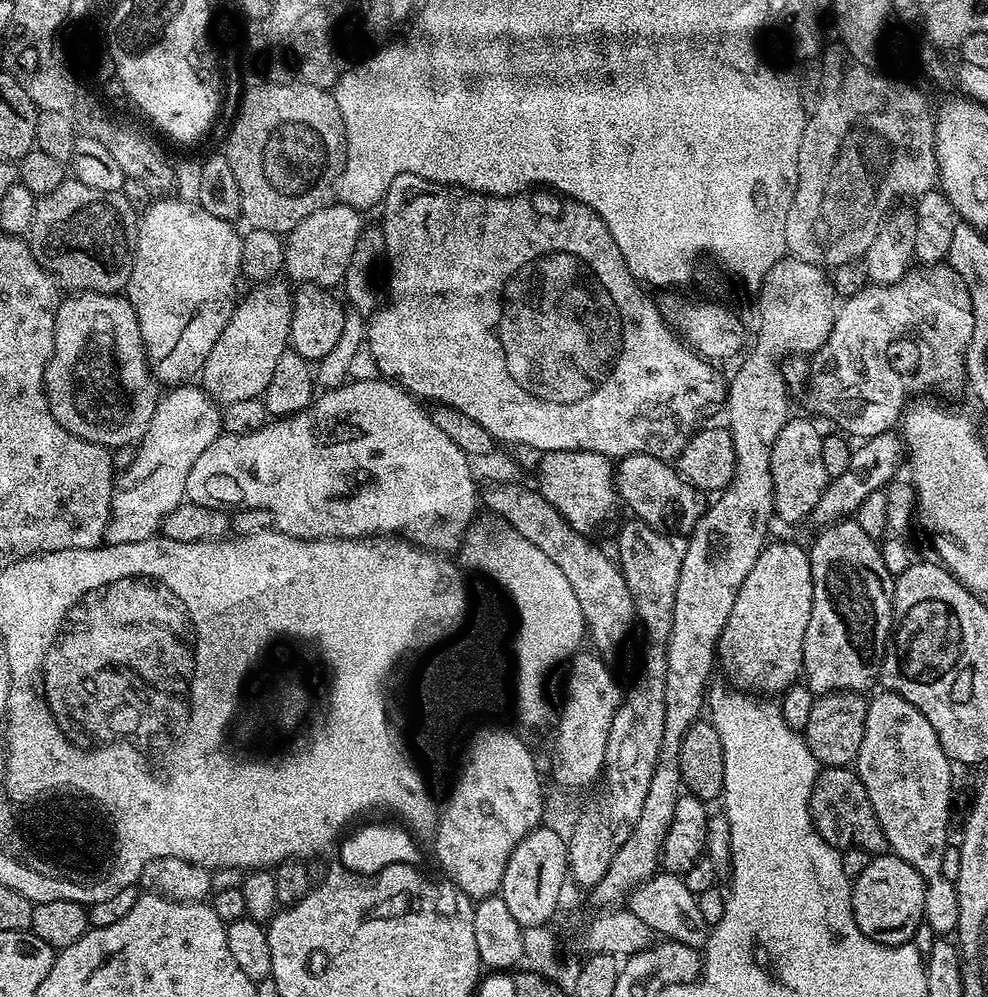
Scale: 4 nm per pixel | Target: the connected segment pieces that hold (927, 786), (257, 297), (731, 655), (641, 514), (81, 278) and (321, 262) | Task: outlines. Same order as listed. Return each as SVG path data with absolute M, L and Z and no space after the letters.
M880 690L872 700L869 699L867 703L867 714L864 718L863 736L859 743L859 752L856 755L854 761L854 770L863 784L869 799L869 804L872 808L873 816L875 817L880 828L884 831L885 837L888 840L888 847L895 855L900 856L910 866L914 866L914 870L918 870L918 874L924 877L926 883L924 885L924 918L923 923L929 924L936 932L948 932L948 934L955 933L956 923L958 922L959 906L958 906L958 894L956 893L955 883L947 881L942 876L940 869L942 854L945 847L950 844L950 838L948 838L948 818L950 816L950 788L952 786L952 762L948 756L942 751L940 743L937 740L937 735L934 734L933 727L930 726L930 722L927 722L925 716L921 714L919 710L912 703L906 702L904 698L898 696L896 692L889 692L887 690Z
M283 279L260 282L232 310L232 317L226 322L214 350L204 360L204 367L198 373L204 392L217 405L241 402L263 397L278 356L289 347L290 322L292 321L293 289L283 284Z
M765 543L763 551L758 554L750 574L736 591L734 604L728 615L724 629L716 641L718 664L736 684L744 688L760 688L768 680L768 675L784 676L789 672L792 678L799 677L802 672L802 653L804 635L810 622L812 609L812 567L808 561L808 552L796 544Z
M636 452L633 456L623 457L614 468L614 488L622 504L632 511L631 515L657 532L691 533L702 515L701 493L667 459L659 456Z
M66 178L62 186L58 186L58 190L37 199L32 225L26 233L26 243L32 251L32 257L63 287L65 284L73 293L116 294L128 287L132 263L136 257L137 227L138 213L130 206L123 191L94 190L94 186L86 186L75 178Z
M333 202L327 208L307 216L298 227L287 233L284 240L283 271L289 272L296 282L339 285L350 266L356 243L360 240L362 223L356 212L359 211L351 204Z

